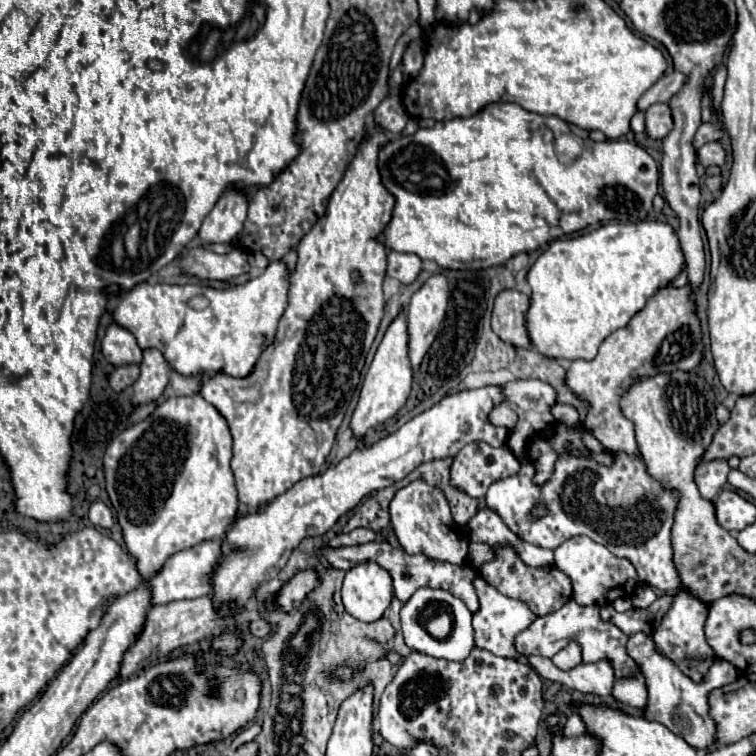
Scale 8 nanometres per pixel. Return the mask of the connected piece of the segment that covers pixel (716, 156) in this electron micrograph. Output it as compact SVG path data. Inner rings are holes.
M714 141L714 143L706 143L696 151L696 159L702 167L710 167L710 165L718 165L722 167L726 161L726 149L722 143Z

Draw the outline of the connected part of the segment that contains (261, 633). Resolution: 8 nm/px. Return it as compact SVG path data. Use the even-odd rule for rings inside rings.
M258 619L258 621L252 621L250 623L250 631L256 637L266 637L272 631L272 625L266 619Z

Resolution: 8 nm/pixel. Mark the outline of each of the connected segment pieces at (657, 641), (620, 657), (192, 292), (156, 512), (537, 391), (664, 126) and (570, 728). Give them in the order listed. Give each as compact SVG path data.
M680 589L674 595L674 603L672 603L670 611L664 615L662 623L652 633L652 641L658 649L658 653L662 653L666 659L674 661L678 665L678 669L682 673L686 673L692 681L704 681L708 669L716 661L714 651L710 649L710 645L706 643L706 637L704 637L706 617L708 617L708 605L698 601L696 597L692 597L688 591Z
M570 599L562 609L548 613L544 617L536 617L528 629L518 633L514 639L514 647L518 649L520 655L544 655L544 657L554 657L558 651L562 651L570 641L576 641L582 649L582 661L584 663L594 663L600 659L610 659L616 679L618 677L628 677L636 673L636 663L634 659L626 653L626 641L628 637L612 623L606 623L598 615L598 607L590 605L578 605L574 599Z
M272 261L256 279L236 285L232 289L212 289L204 285L164 285L164 283L138 283L134 289L118 293L118 305L112 311L112 317L118 325L128 329L142 349L154 347L162 351L172 369L180 375L208 373L214 375L224 371L232 377L246 377L256 361L260 351L270 343L276 333L278 319L282 317L288 305L288 267L282 261Z
M200 395L164 399L148 419L132 425L110 443L104 453L106 491L118 511L118 523L124 531L128 553L136 559L142 577L152 577L156 571L160 571L172 553L194 547L206 539L222 537L234 523L238 497L234 475L230 471L230 459L232 435L226 419Z
M528 379L506 383L504 393L518 411L518 425L508 439L508 447L518 459L524 459L528 439L554 423L550 407L556 401L556 391L546 381Z
M658 103L652 105L650 109L646 109L646 135L650 139L664 139L670 129L672 129L672 115L670 115L670 107L666 103Z
M570 715L562 727L562 735L566 737L576 737L576 735L582 735L584 733L584 723L578 715Z

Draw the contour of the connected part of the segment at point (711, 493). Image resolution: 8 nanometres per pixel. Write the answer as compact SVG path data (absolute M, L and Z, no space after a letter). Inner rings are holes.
M718 459L718 461L706 461L696 469L696 485L700 489L700 495L708 501L716 499L716 495L722 491L722 487L726 485L730 467L726 459Z

